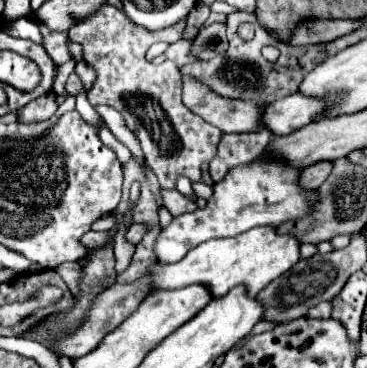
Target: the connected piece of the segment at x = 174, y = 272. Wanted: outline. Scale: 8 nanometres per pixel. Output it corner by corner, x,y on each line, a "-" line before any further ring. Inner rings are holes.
264,225
240,233
240,237
210,239
192,249
184,259
172,265
158,265
150,269
154,289
178,289
192,283
210,285
214,297
228,293
234,285
248,285
252,295
258,295
270,281
292,269
300,261
300,241
294,235
278,235
274,227

